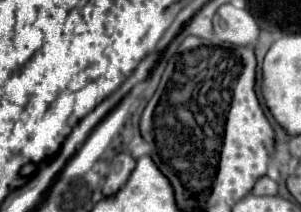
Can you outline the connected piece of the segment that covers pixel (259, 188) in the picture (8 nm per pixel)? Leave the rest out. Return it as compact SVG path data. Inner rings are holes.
M261 177L255 183L255 187L253 187L251 193L253 195L275 195L277 193L277 183L273 179L269 179L269 177Z

